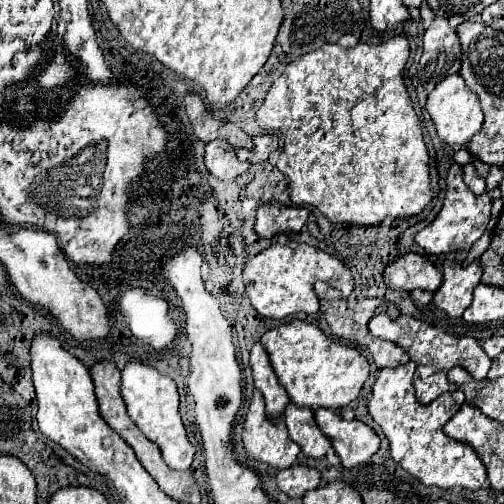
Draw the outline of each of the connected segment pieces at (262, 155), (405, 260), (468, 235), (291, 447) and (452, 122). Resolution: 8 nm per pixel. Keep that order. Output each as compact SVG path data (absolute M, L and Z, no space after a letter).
M272 134L256 136L254 138L254 148L248 152L248 162L262 162L262 160L266 160L276 148L278 148L278 138L276 136L272 136Z
M408 252L384 268L384 282L398 292L412 292L416 288L436 292L442 284L442 274L424 254Z
M452 164L448 178L446 178L446 198L444 198L444 206L440 210L440 214L436 216L436 220L432 224L428 224L422 232L418 232L416 236L416 244L422 246L428 254L448 254L448 252L456 252L456 260L462 262L468 256L470 246L482 236L482 232L488 226L490 220L490 210L492 210L492 202L496 198L500 198L500 188L494 190L486 190L482 196L472 194L472 190L466 188L464 180L462 180L462 166L460 164Z
M254 390L246 422L244 422L244 432L242 432L244 448L246 452L260 460L266 462L272 468L288 468L296 464L300 446L288 436L284 420L278 416L278 422L264 412L264 398L258 390Z
M452 74L452 76L444 78L440 84L436 84L436 88L428 94L426 110L428 110L430 118L434 120L438 136L444 142L448 142L450 146L464 146L482 128L484 114L482 114L482 108L480 108L480 100L466 86L466 82L460 74Z

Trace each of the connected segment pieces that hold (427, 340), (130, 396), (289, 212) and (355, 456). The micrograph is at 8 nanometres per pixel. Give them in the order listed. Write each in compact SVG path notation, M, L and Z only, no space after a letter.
M380 312L380 314L376 314L370 320L370 332L374 336L382 338L382 340L390 340L390 342L398 344L416 362L414 390L416 390L416 400L420 404L434 402L440 394L456 390L456 386L448 382L448 370L450 368L462 366L476 380L484 380L486 374L488 374L488 370L490 370L490 364L492 364L492 358L482 350L482 346L480 346L480 342L476 338L472 338L472 336L462 336L462 338L452 336L452 334L448 334L444 330L438 330L438 328L430 326L428 322L416 320L412 316L400 314L396 320L390 320L390 316L386 312Z
M130 362L122 370L122 398L126 402L128 414L144 432L144 436L154 444L158 444L158 448L162 450L164 462L174 470L188 472L194 460L194 446L188 440L186 428L178 412L178 390L174 380L170 376L160 374L152 366Z
M266 202L256 214L256 234L260 238L274 238L284 232L300 232L308 218L306 208L290 208L280 202Z
M318 408L316 422L332 442L344 468L354 468L356 464L366 462L380 448L378 434L360 420L344 420L328 408Z

